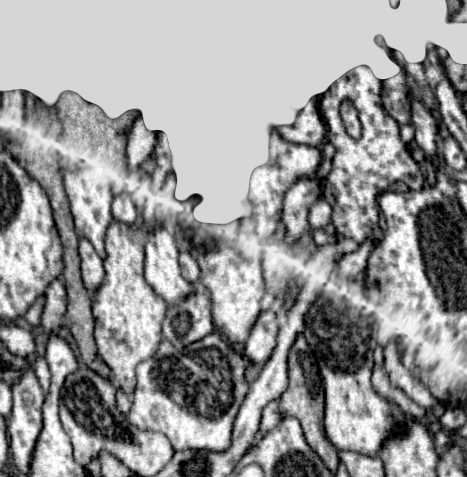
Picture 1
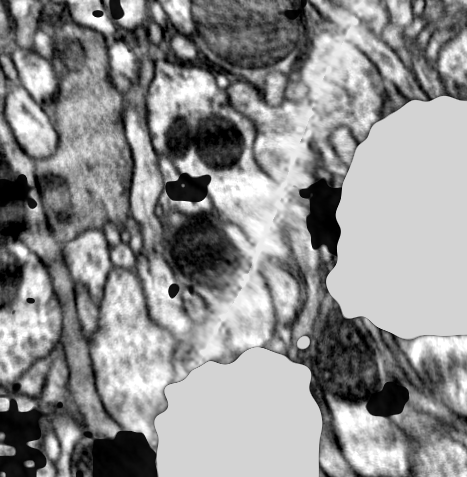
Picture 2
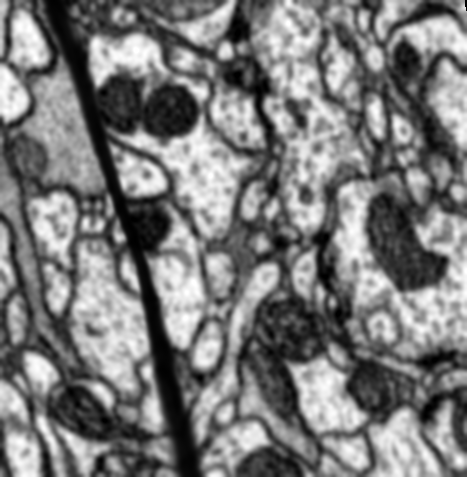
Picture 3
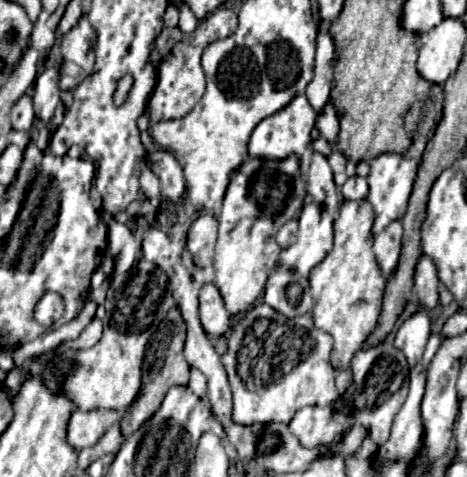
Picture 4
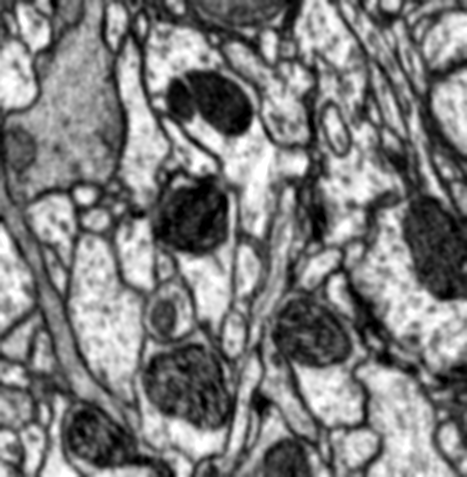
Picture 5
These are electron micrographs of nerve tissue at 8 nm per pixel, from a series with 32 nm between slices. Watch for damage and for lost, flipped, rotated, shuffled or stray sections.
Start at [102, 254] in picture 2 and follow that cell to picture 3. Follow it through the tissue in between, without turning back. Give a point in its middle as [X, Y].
[53, 215]

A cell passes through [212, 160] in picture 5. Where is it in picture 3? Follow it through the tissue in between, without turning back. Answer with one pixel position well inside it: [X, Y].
[131, 175]

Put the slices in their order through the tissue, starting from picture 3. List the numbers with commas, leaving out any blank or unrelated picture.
3, 4, 1, 2, 5

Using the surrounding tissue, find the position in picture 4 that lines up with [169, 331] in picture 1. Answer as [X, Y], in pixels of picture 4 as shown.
[305, 299]

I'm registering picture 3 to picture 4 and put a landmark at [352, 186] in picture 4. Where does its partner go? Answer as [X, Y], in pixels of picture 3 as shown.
[95, 219]

